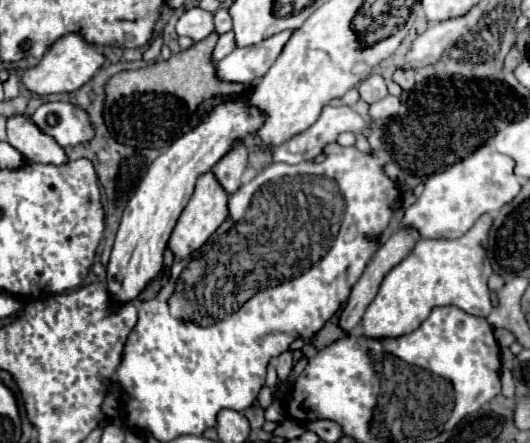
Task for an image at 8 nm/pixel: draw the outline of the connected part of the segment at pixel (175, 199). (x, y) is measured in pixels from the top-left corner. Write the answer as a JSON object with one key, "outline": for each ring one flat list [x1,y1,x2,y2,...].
{"outline":[[247,98,227,100,215,106,197,128,177,138,165,154,161,154,151,166,145,178,141,180,137,192,129,200,107,264,107,294,113,306,133,302,151,280,161,274,163,252,167,248,169,236,175,228,175,222,183,208,187,206,195,180,199,174,205,174,229,152,235,140,241,140,247,134,253,134,263,124,263,114,255,108,247,108]]}

